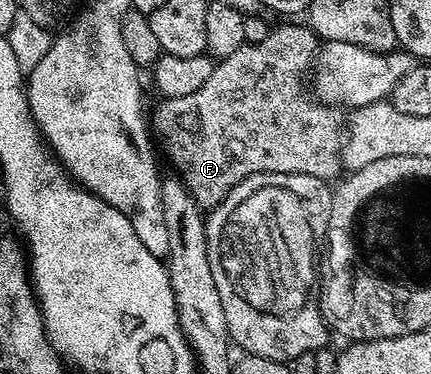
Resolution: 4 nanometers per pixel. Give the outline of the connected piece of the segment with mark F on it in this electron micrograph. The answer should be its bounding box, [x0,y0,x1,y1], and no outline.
[152,23,343,210]

